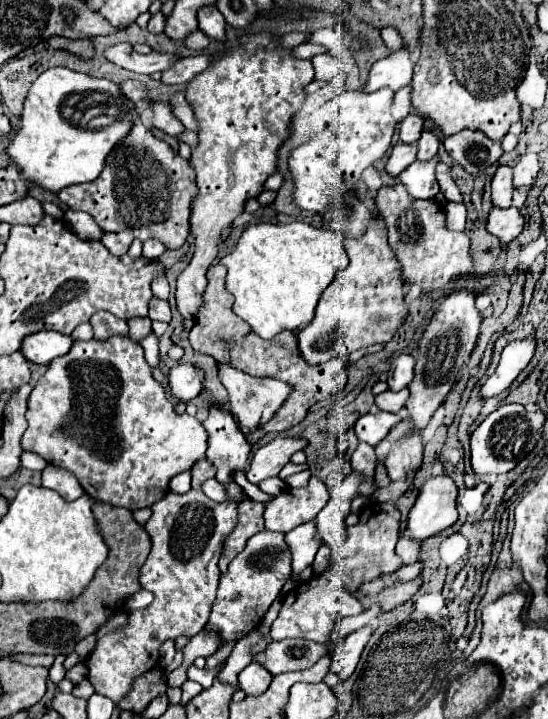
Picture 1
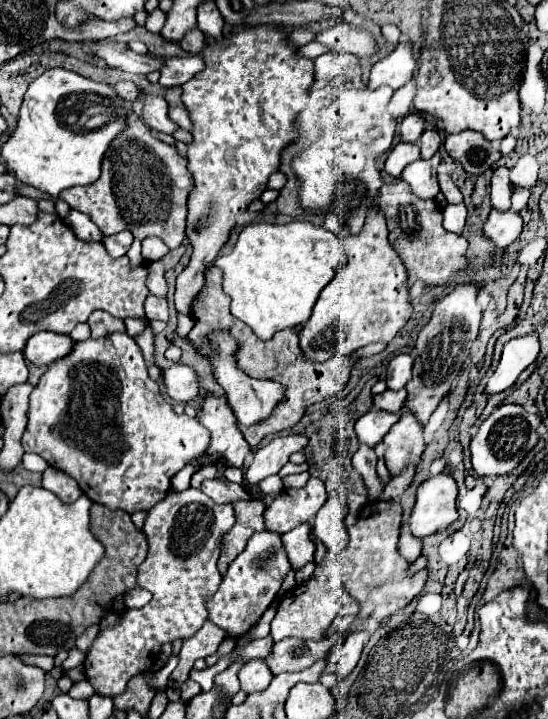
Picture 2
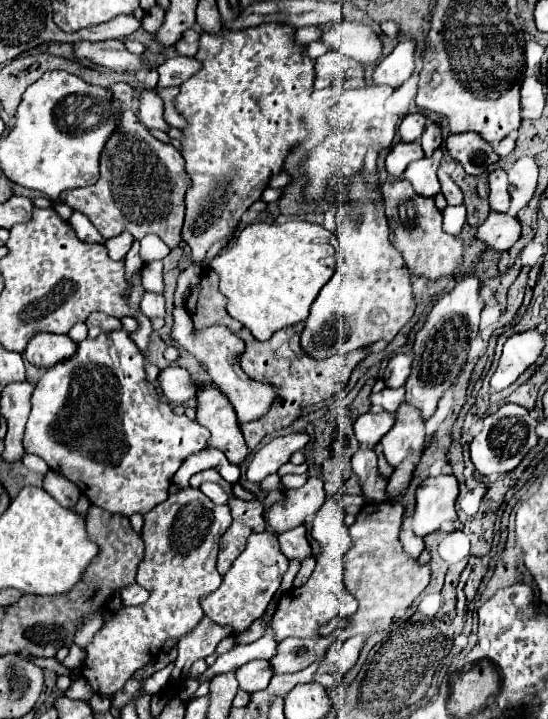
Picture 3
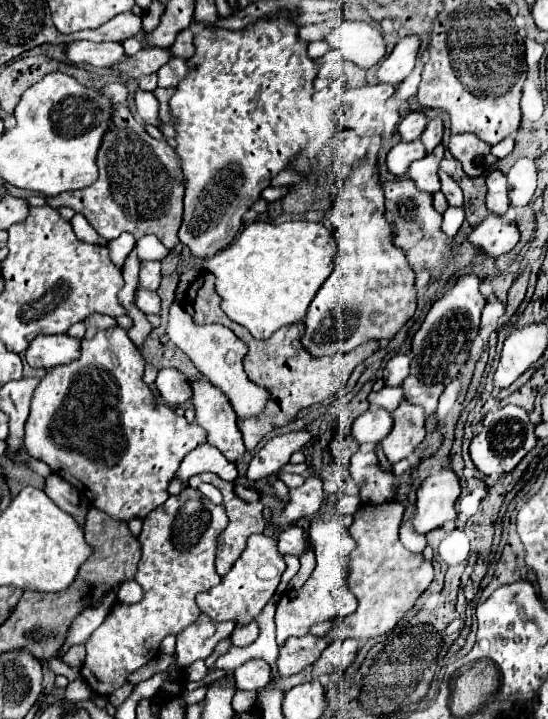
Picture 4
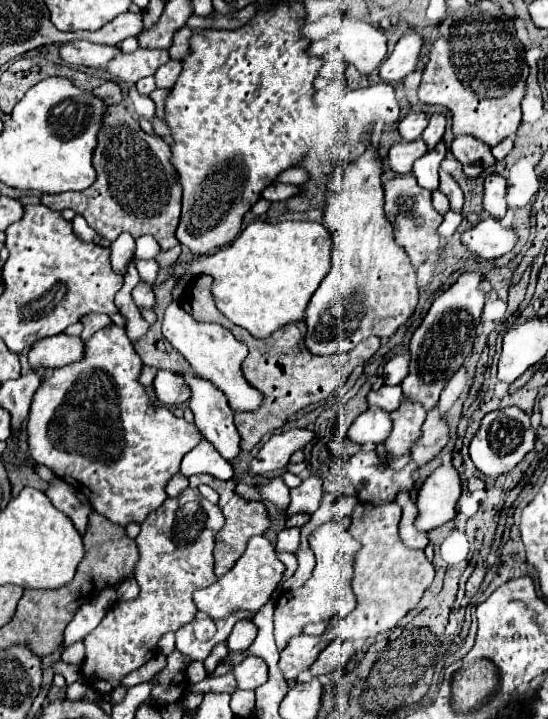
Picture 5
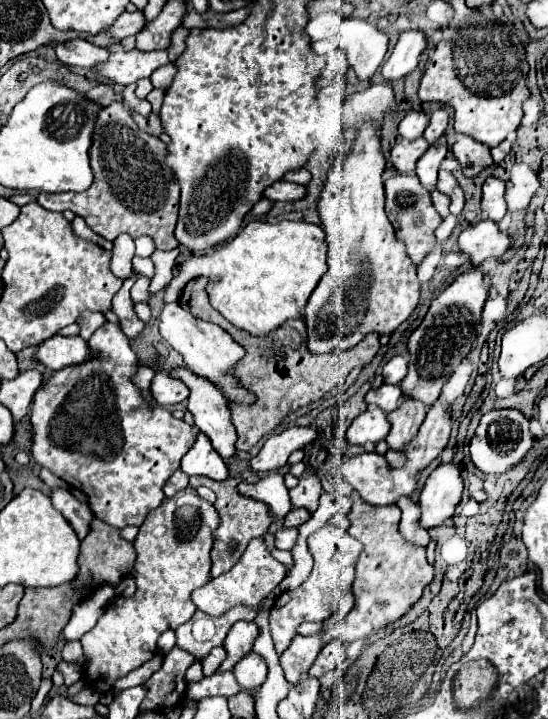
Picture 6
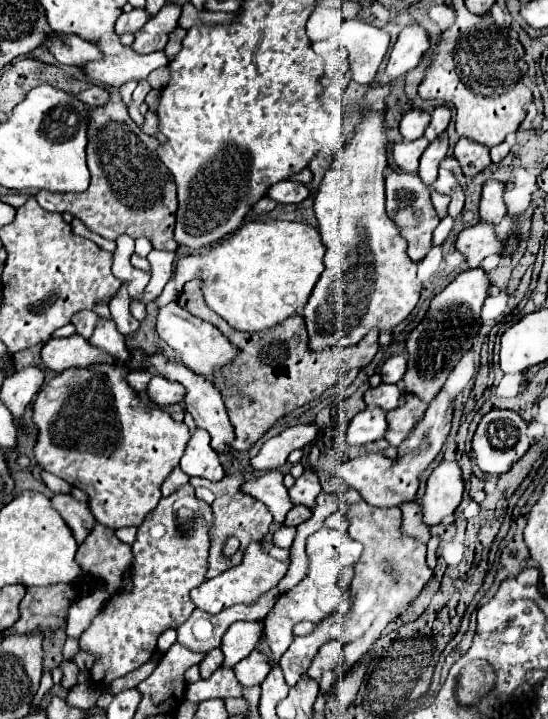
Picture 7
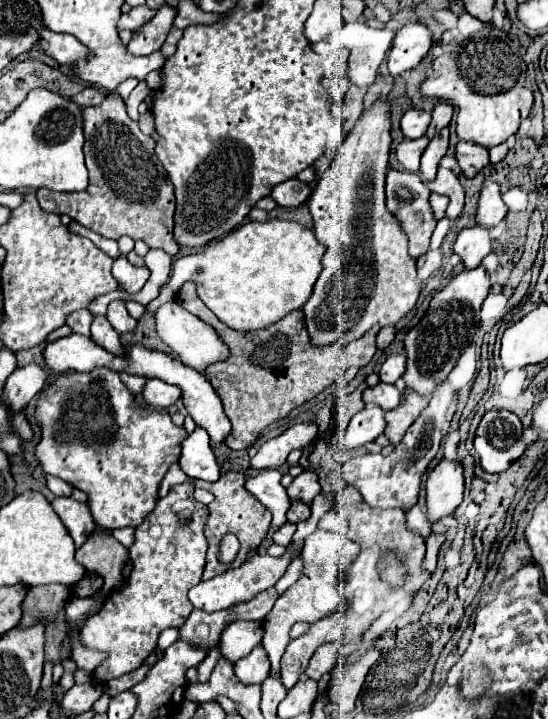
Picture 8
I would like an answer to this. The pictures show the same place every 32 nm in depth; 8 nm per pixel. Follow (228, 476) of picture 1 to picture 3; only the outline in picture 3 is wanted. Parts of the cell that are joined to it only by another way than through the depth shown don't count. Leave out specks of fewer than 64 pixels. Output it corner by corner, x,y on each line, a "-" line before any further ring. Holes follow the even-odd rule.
198,388
198,414
196,420
210,430
208,448
216,448
224,452
228,462
242,464
246,454
250,452
244,436
238,428
236,412
228,404
226,396
216,388

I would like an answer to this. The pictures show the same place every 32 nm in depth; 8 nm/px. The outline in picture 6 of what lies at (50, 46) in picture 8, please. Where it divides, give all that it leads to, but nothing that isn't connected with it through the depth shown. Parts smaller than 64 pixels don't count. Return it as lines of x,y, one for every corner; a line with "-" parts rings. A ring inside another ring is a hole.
70,40
70,42
62,42
56,44
56,56
60,62
68,64
68,66
86,66
86,68
94,68
94,64
102,64
110,58
110,50
96,46
88,40

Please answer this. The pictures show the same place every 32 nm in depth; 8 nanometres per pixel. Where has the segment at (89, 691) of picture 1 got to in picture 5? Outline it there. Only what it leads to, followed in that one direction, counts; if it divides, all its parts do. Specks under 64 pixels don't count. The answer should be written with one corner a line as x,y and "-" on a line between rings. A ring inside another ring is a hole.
76,681
66,687
65,697
71,701
80,700
86,693
87,688
88,686
85,683

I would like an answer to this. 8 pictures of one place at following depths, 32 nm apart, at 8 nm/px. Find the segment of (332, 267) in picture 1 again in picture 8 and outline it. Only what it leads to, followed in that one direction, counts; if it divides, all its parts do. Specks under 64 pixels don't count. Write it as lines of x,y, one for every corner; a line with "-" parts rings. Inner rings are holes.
268,220
268,222
248,222
232,230
222,240
210,242
204,252
190,254
184,258
178,258
172,264
170,282
164,286
158,298
146,305
145,311
155,312
166,300
174,300
178,294
178,288
192,280
198,284
198,294
204,300
204,304
230,328
234,330
262,330
270,324
276,324
282,320
282,316
290,314
292,310
300,310
304,302
310,298
310,292
322,272
322,256
326,248
318,242
312,228
306,228
298,222
288,220

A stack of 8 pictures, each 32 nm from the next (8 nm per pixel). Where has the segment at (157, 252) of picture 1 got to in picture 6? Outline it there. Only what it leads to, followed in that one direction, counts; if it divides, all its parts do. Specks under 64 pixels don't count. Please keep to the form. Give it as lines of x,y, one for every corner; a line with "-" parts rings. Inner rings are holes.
140,236
140,238
136,238
136,256
140,256
140,258
150,258
154,250
156,250
156,244
154,244
154,240
152,240
150,236

